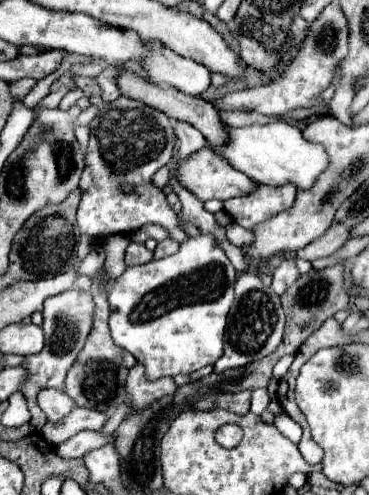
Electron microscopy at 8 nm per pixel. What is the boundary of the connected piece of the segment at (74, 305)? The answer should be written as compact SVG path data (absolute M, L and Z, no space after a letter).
M65 290L65 292L55 294L53 298L45 300L45 304L43 304L45 348L39 354L25 356L25 360L21 364L27 370L27 380L21 384L21 392L29 402L29 410L31 410L31 422L29 424L31 424L33 430L41 430L41 426L47 422L43 410L35 402L37 392L41 388L63 390L65 374L73 366L77 354L85 346L85 340L87 340L87 336L91 332L93 312L95 312L95 304L93 304L93 296L91 296L89 290Z

